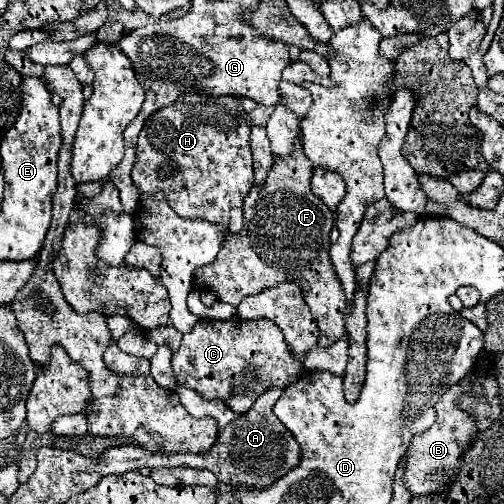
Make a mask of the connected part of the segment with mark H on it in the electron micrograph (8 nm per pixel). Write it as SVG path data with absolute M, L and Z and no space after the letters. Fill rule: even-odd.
M183 94L171 106L157 110L145 120L137 144L137 162L133 166L133 182L143 196L163 192L169 206L181 218L203 218L223 222L231 232L243 226L243 198L253 186L253 158L249 148L249 116L241 108L237 96L203 96Z

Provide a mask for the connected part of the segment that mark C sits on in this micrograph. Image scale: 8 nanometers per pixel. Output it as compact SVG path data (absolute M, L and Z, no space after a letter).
M233 316L225 322L199 320L197 326L183 336L179 350L173 354L173 372L175 372L177 384L195 390L197 394L201 394L201 398L221 398L221 402L225 402L229 410L237 410L237 414L245 414L259 394L271 388L289 386L291 380L299 378L301 370L303 370L301 364L297 364L287 350L281 328L273 320L265 320L265 318L241 320L239 316Z

